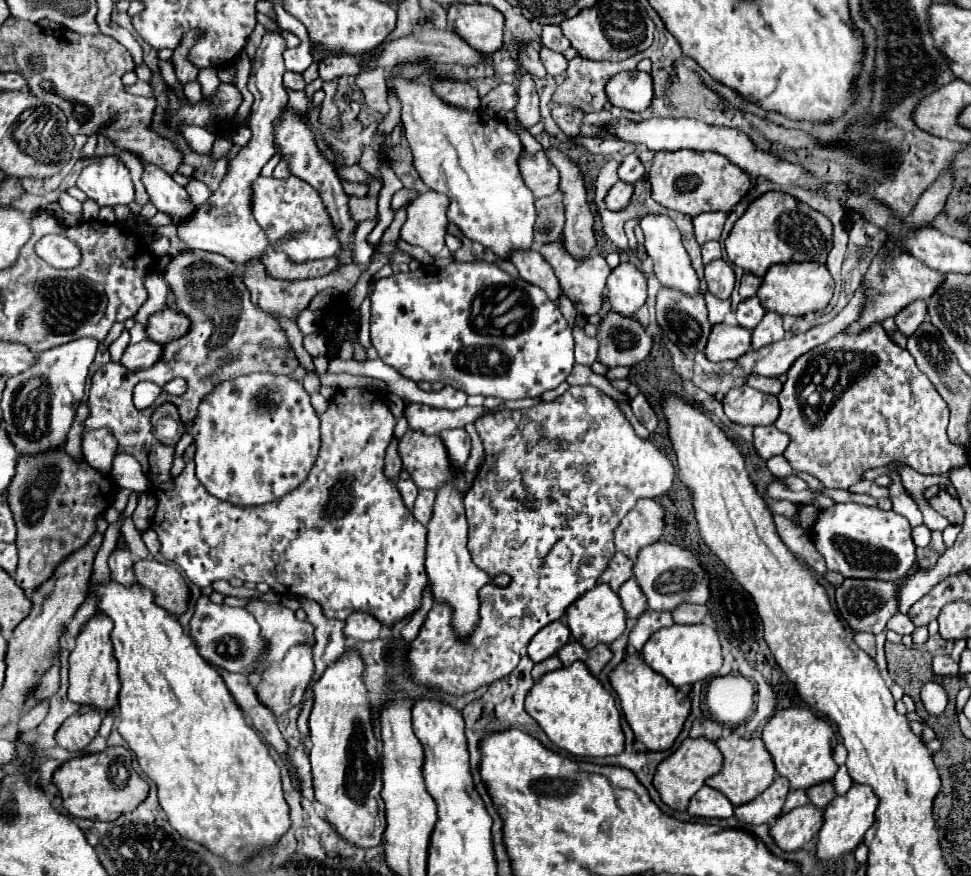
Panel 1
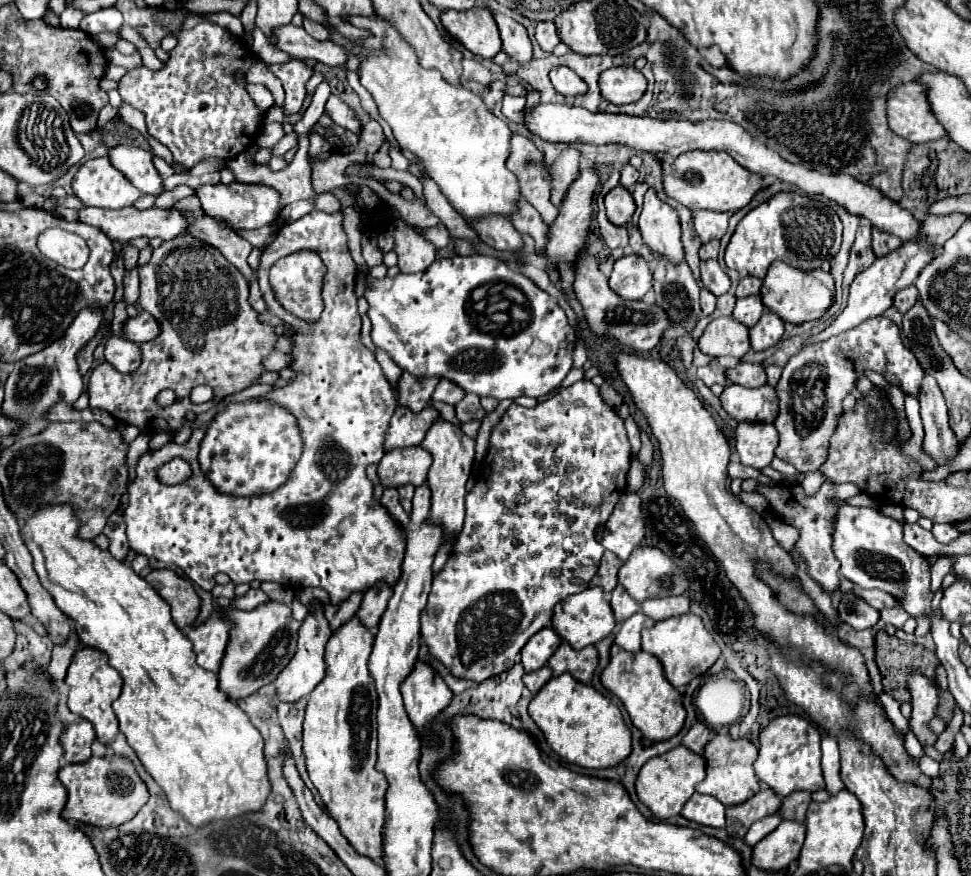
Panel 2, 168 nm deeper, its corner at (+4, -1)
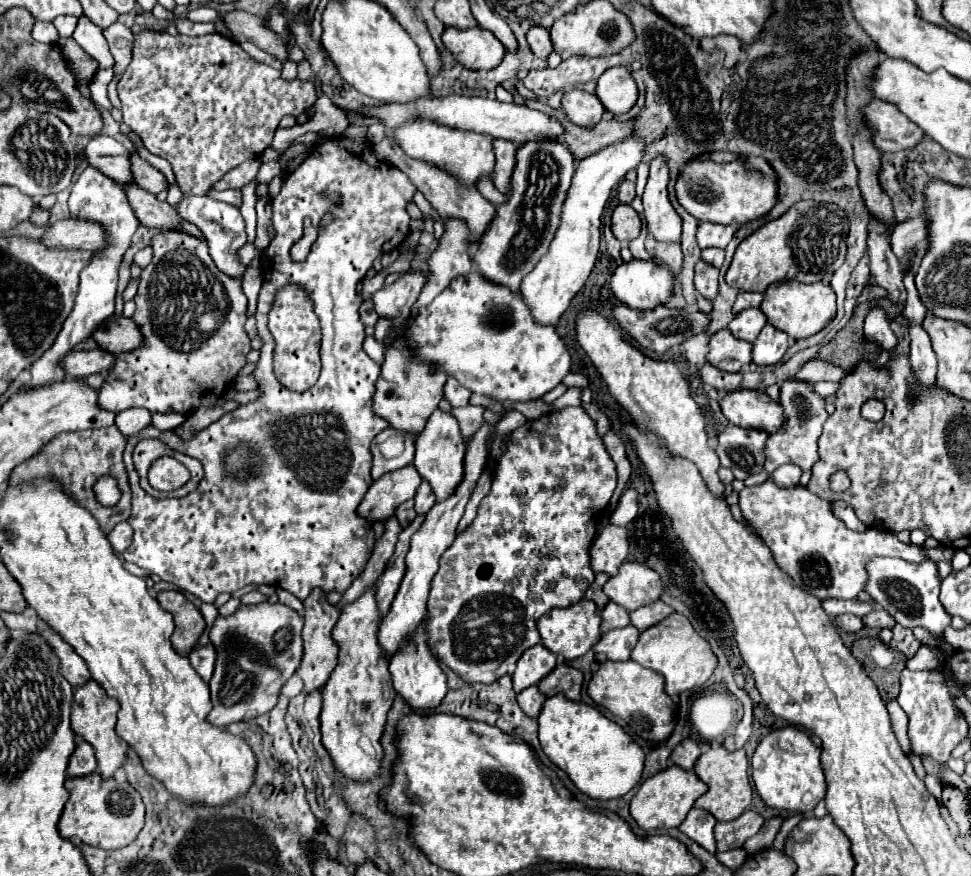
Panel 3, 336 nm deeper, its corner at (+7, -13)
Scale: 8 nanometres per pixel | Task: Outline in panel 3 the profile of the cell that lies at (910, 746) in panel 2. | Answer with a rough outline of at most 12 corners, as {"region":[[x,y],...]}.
{"region":[[926,774],[924,782],[928,791],[941,801],[942,786],[933,775]]}

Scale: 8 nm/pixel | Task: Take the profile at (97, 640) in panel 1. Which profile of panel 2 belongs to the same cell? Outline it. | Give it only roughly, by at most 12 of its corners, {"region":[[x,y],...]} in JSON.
{"region":[[77,650],[67,670],[69,710],[99,742],[119,734],[111,704],[123,680],[107,656]]}

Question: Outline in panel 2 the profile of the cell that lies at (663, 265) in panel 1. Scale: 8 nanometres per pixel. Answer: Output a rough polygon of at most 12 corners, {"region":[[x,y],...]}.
{"region":[[645,194],[639,230],[653,252],[683,260],[679,216]]}

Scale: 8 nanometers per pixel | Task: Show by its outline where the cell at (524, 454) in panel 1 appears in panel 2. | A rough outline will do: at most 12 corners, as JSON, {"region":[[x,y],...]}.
{"region":[[589,380],[493,428],[421,638],[515,664],[627,486]]}

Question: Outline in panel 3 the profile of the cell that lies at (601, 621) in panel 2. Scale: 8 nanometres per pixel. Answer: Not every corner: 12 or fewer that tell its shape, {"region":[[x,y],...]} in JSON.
{"region":[[592,600],[538,620],[542,644],[566,662],[602,636]]}

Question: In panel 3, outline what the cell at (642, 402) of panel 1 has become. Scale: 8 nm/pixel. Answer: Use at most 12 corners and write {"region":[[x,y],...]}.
{"region":[[628,488],[610,514],[610,524],[626,526],[636,516],[638,492]]}

